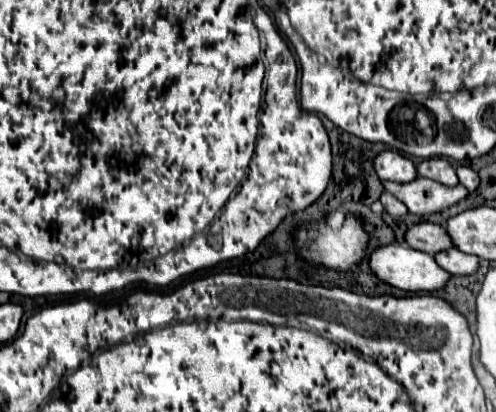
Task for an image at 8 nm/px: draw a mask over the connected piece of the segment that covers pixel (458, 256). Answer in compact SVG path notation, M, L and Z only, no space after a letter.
M454 248L442 250L440 254L434 256L434 260L442 270L446 270L452 276L468 276L468 274L476 272L480 266L480 260L476 256L464 254L464 252L454 250Z

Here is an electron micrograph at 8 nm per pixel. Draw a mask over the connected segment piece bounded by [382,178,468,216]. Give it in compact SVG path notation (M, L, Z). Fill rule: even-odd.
M414 178L408 184L382 182L382 186L386 192L396 196L400 202L404 202L408 212L418 216L450 208L462 198L466 198L468 194L468 190L462 184L456 184L450 188L438 182L432 182L428 178Z

